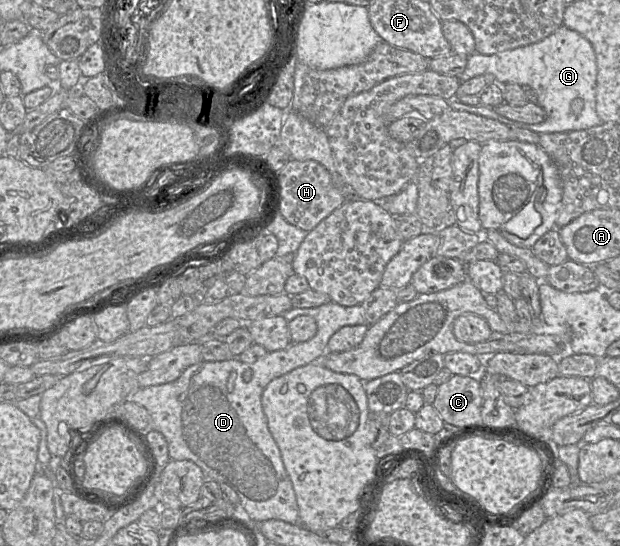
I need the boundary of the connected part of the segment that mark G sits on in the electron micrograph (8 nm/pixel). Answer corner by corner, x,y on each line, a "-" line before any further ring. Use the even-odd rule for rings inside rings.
562,25
546,38
533,44
491,55
474,52
468,56
463,73
457,76
464,82
475,76
491,75
493,81
500,85
517,83
530,86
537,93
536,103
547,113
547,118
542,123
513,121
498,114
495,107
483,104
472,106
458,100
447,101
454,110
481,115
507,124
510,128
525,128
538,134
584,130
603,123
596,111
597,73
596,54
591,43
578,32
-
575,98
584,101
584,108
580,114
574,114
571,110
571,102

